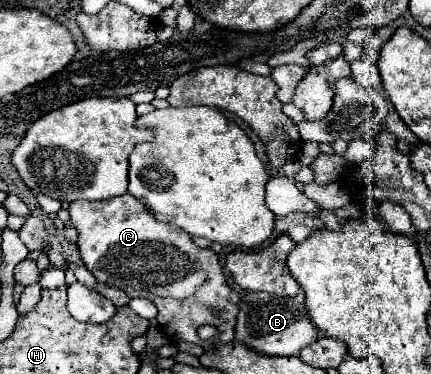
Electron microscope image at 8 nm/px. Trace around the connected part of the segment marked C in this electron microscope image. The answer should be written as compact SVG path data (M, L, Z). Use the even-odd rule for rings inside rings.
M131 193L105 199L105 201L81 201L79 199L69 205L69 213L71 213L73 227L79 231L77 247L79 247L85 267L95 275L99 283L119 287L129 297L145 297L153 301L159 309L159 315L157 315L159 327L171 341L189 341L189 343L201 345L203 349L213 349L219 343L229 343L235 339L239 295L227 285L219 259L211 249L197 247L183 229L157 221L155 215L147 211L147 205L139 203L139 199L135 199ZM199 325L213 325L219 329L219 335L203 341L197 335Z

